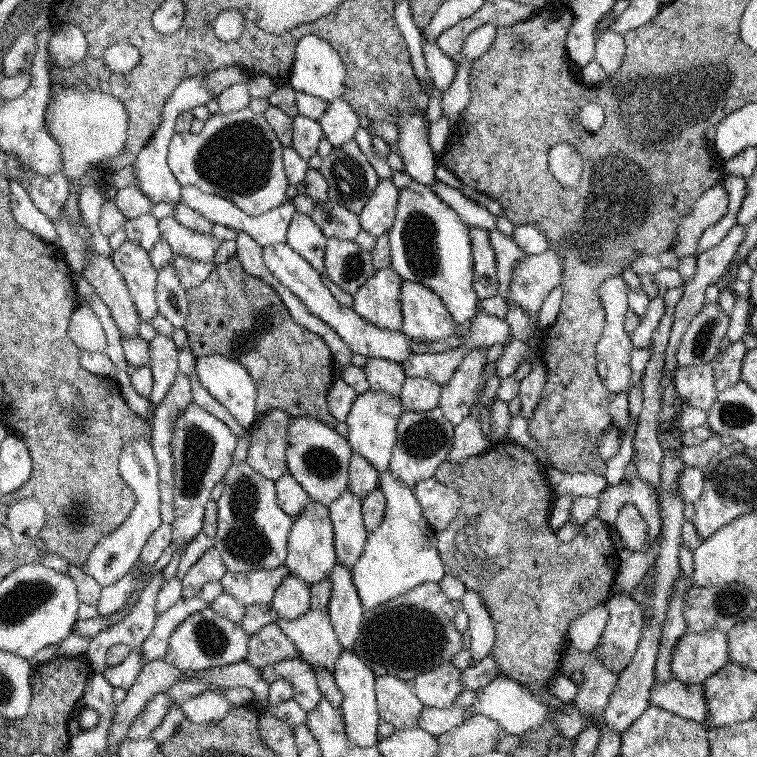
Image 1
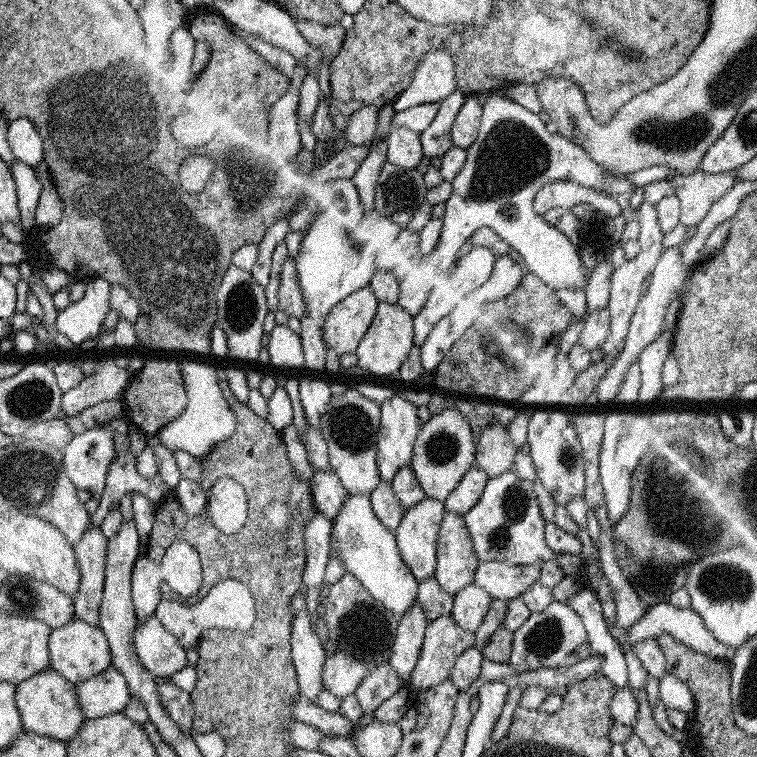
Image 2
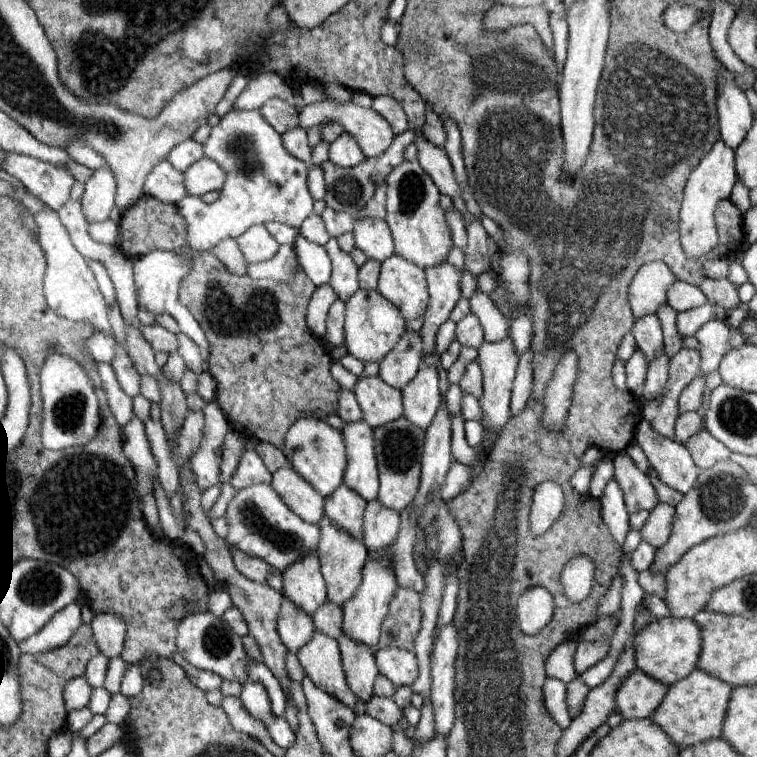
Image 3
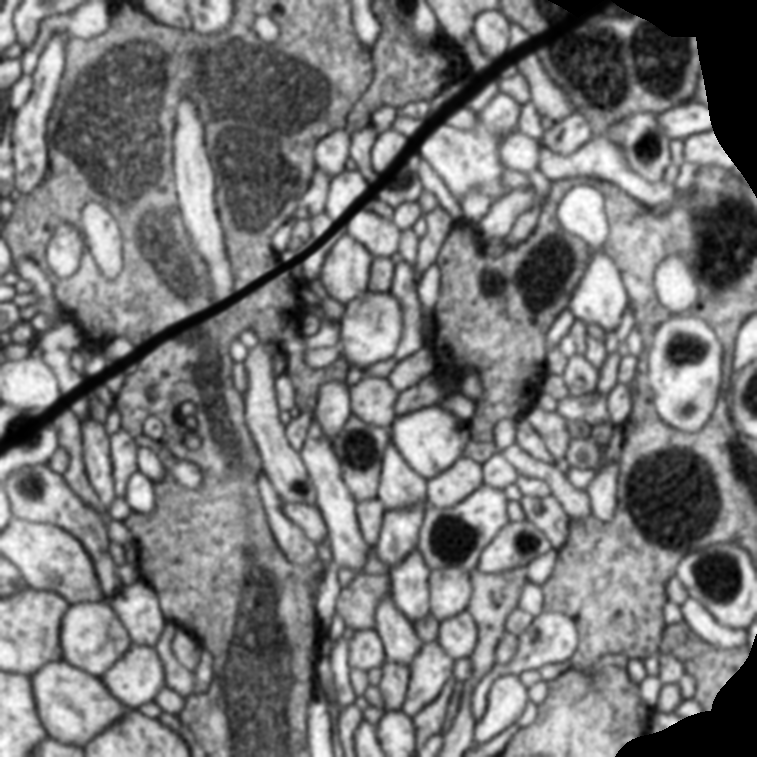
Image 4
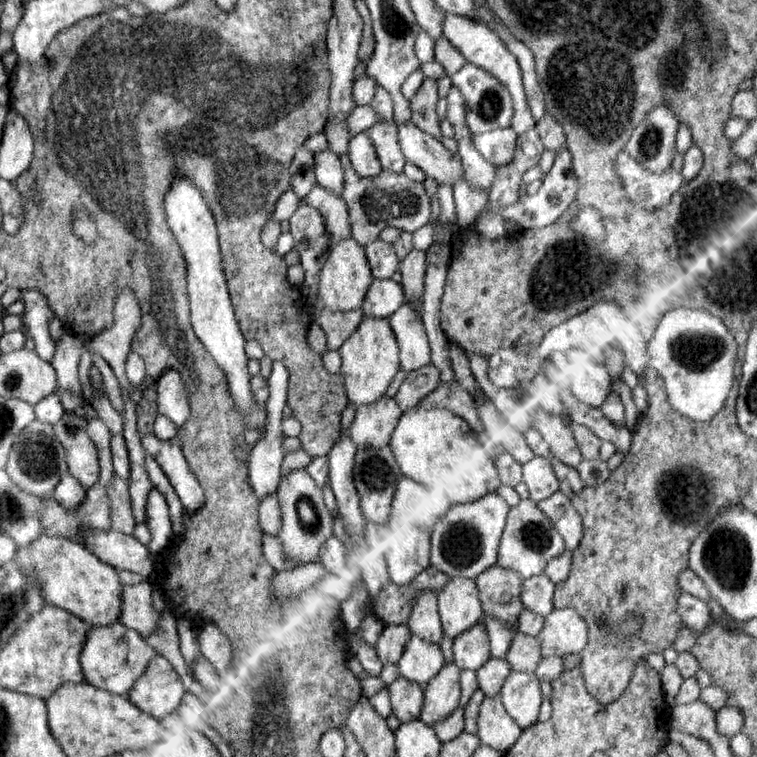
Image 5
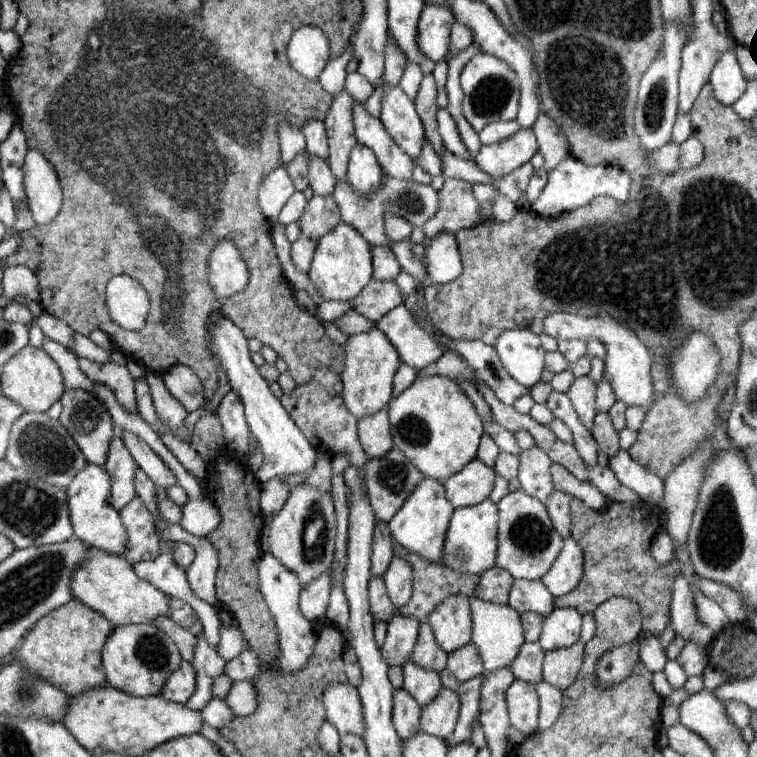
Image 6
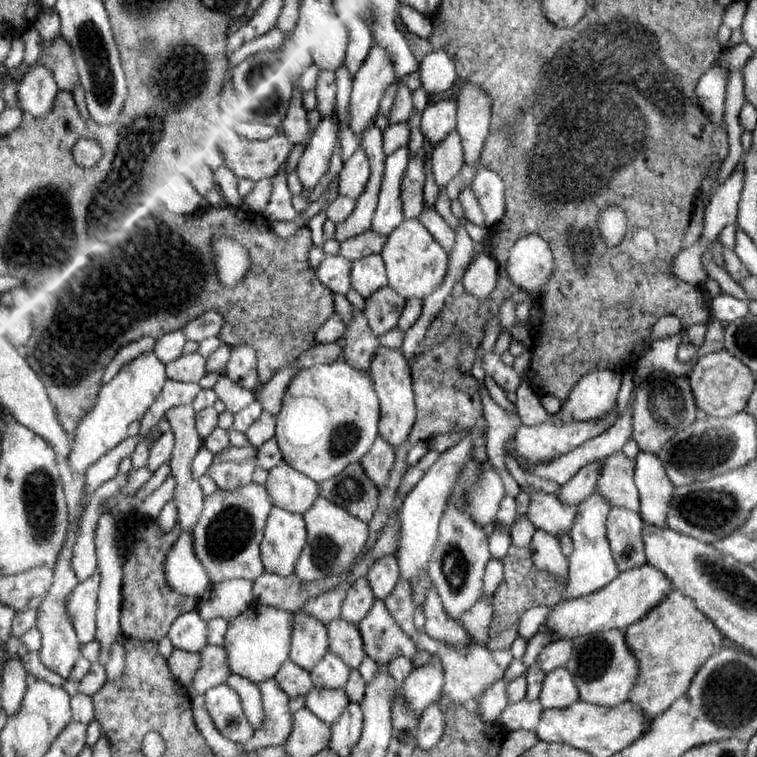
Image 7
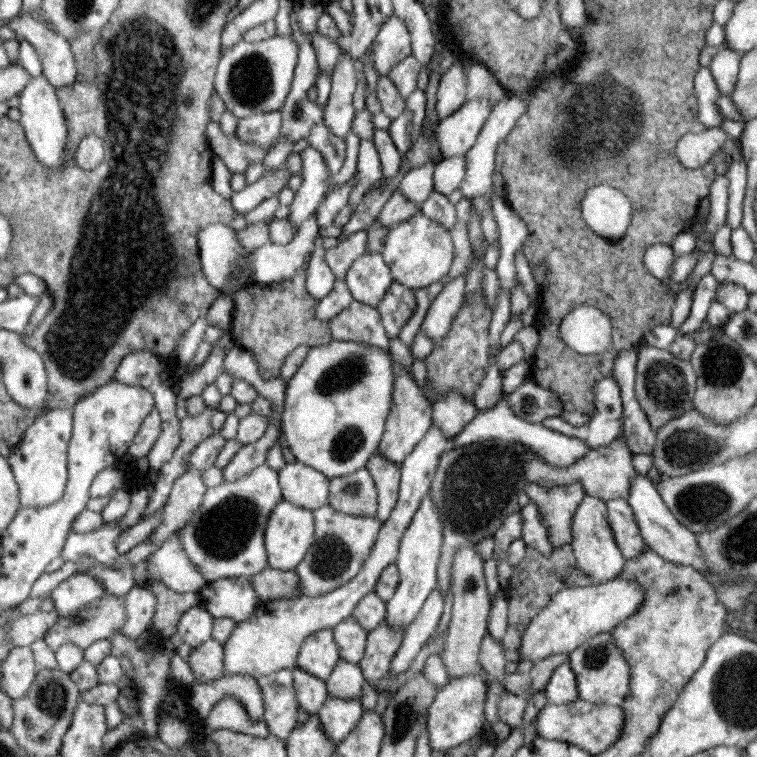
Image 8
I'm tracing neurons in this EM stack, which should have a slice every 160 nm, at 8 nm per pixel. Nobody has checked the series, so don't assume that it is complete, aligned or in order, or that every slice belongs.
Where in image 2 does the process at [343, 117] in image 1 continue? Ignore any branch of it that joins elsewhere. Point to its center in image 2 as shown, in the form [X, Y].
[404, 148]

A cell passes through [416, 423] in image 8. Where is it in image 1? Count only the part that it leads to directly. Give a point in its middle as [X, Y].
[377, 302]

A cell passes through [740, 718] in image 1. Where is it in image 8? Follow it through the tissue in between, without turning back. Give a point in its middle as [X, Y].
[595, 728]

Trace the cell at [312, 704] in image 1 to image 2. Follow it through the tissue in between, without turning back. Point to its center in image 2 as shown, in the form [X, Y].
[467, 668]

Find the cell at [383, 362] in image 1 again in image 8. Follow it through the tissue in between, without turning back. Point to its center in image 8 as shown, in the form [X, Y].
[386, 476]

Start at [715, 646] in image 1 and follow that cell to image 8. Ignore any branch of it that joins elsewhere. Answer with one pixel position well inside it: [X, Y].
[601, 675]

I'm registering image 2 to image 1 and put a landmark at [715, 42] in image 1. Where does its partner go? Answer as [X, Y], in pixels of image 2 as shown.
[47, 53]

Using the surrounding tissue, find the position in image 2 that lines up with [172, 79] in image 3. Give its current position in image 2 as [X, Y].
[578, 81]

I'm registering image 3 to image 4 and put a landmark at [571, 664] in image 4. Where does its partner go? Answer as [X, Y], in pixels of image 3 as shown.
[182, 669]

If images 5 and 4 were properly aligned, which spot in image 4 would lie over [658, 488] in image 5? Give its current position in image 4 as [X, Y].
[649, 488]

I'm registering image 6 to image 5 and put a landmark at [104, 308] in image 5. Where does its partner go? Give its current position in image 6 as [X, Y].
[109, 303]

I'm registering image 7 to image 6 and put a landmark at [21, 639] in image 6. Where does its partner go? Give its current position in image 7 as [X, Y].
[731, 643]

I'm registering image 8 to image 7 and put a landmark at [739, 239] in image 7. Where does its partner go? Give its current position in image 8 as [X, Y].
[743, 235]

